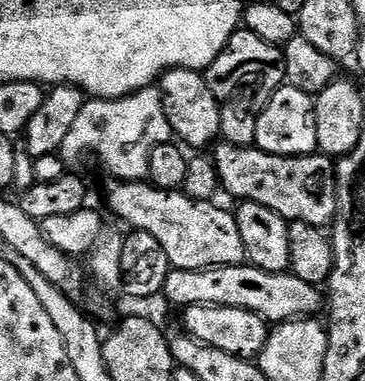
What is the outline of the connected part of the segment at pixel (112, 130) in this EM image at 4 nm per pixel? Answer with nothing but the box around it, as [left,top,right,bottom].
[61,86,172,182]

